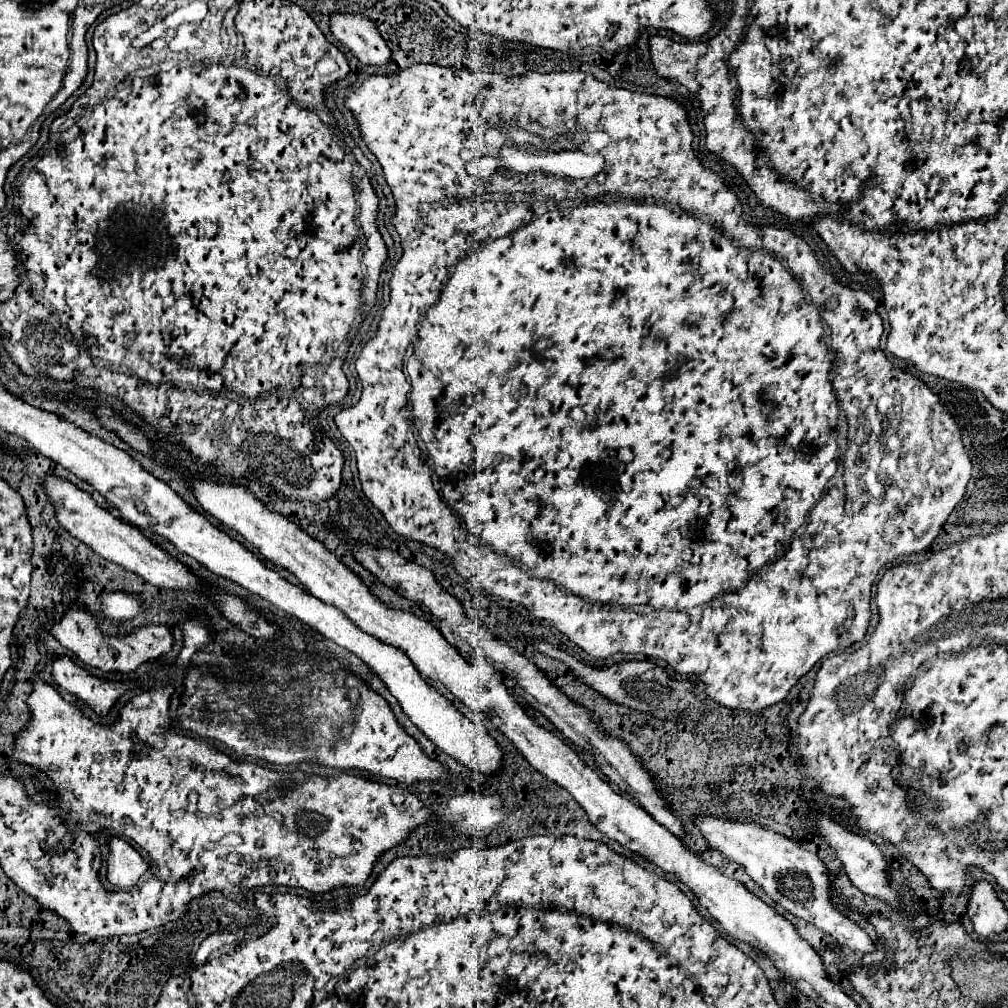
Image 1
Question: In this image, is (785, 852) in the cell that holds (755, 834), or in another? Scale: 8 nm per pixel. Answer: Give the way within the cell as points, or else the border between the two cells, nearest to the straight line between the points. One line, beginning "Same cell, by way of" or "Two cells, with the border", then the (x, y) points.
Same cell, by way of (763, 848)

